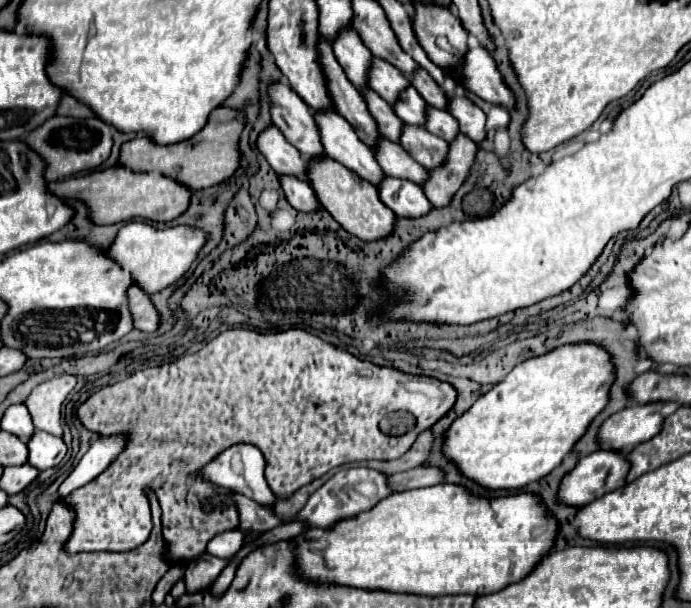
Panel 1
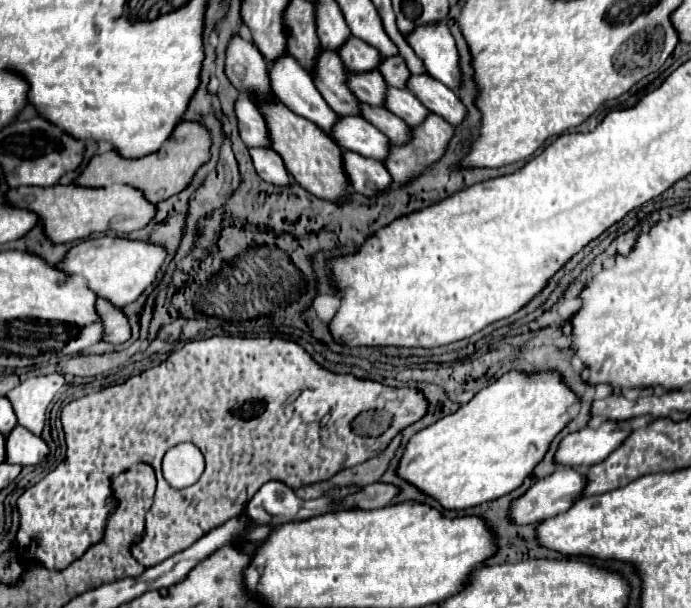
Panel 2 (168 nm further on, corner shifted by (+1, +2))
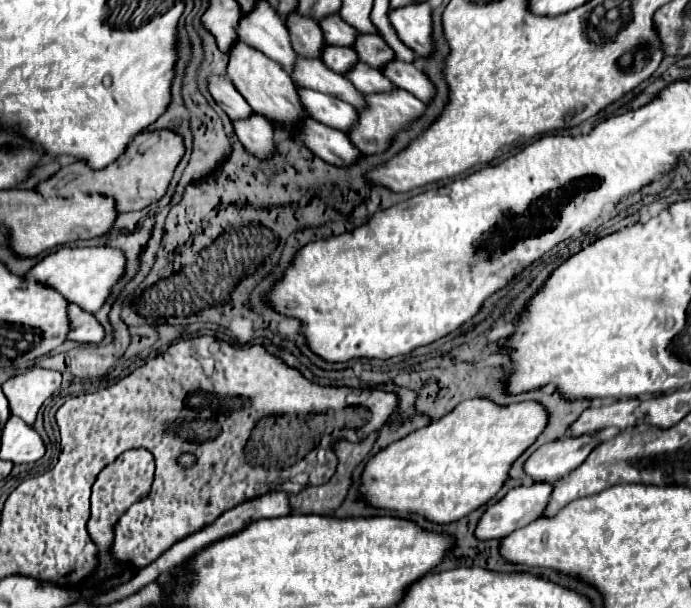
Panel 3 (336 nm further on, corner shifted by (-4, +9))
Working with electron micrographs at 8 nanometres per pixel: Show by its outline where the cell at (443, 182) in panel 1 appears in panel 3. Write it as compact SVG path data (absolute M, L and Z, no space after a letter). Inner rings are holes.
M391 89L391 91L383 91L383 93L363 93L363 99L365 99L365 107L357 109L359 119L347 131L347 137L365 155L385 151L389 145L389 139L401 127L405 127L407 123L411 123L415 117L419 117L425 111L425 103L421 103L419 99L415 99L413 95L409 95L403 89Z

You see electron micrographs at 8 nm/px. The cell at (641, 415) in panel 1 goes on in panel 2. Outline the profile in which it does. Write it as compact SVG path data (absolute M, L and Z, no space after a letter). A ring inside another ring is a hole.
M606 420L598 428L582 428L574 434L568 434L556 452L556 462L572 468L588 468L596 462L602 462L612 454L624 440L632 434L630 420L612 422Z

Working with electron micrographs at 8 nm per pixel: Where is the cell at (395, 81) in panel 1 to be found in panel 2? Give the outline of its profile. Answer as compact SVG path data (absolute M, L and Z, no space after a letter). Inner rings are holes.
M350 38L344 46L344 50L340 50L340 58L344 58L344 64L348 66L348 72L352 74L366 74L366 72L374 72L380 68L382 64L382 54L366 44L360 38Z

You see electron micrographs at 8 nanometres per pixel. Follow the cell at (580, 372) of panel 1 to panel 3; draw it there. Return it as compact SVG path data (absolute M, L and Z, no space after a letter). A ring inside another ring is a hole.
M469 399L459 403L449 415L429 423L423 429L391 443L373 455L361 473L359 499L375 509L389 509L399 513L415 513L431 523L453 523L477 507L485 505L507 479L511 463L543 433L547 425L547 411L535 401L525 401L509 407L497 407L487 399Z

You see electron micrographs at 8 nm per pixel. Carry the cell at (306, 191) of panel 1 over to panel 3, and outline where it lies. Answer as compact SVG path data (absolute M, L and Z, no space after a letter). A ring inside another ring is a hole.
M251 113L245 119L233 119L233 131L239 137L239 141L253 153L259 155L259 159L265 159L273 155L273 143L275 135L269 131L269 123L263 115Z

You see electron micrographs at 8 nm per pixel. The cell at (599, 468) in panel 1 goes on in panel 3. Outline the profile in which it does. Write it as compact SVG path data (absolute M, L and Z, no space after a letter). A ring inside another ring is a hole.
M531 483L511 489L501 501L487 507L487 511L481 515L475 537L479 541L503 539L509 533L529 525L543 515L549 495L551 487L543 483Z

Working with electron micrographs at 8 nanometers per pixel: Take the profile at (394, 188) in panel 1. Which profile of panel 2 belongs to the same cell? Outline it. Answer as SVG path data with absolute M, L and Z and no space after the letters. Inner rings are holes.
M344 152L344 170L348 170L348 178L352 178L352 188L358 194L380 196L392 186L392 176L380 160Z

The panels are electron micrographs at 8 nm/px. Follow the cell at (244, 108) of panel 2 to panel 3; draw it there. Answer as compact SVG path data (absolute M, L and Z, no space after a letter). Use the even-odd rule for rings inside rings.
M209 75L207 77L207 89L215 103L231 117L231 119L245 119L249 115L249 103L241 97L241 93L233 87L231 79L225 75Z

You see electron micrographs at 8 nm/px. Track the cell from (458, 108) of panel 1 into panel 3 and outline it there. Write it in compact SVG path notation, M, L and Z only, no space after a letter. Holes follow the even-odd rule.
M389 61L381 67L381 73L399 89L409 91L411 95L415 95L417 99L421 99L423 103L429 103L435 87L433 83L425 77L425 73L421 69L417 69L413 63L403 63L403 61Z

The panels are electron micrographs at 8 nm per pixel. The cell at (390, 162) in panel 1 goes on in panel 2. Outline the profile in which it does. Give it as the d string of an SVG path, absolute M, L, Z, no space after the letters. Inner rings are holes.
M344 116L336 128L336 144L342 150L364 154L366 158L386 160L390 142L388 138L362 116Z

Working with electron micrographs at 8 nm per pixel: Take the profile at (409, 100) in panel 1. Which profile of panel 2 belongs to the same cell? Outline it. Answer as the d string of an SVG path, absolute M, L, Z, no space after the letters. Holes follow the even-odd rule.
M350 74L352 86L350 90L366 104L382 108L386 102L388 84L384 82L382 74Z

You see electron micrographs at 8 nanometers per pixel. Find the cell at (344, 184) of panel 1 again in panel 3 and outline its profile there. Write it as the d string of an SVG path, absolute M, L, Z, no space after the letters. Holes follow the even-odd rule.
M239 39L229 49L227 77L233 81L237 91L241 91L251 109L267 119L277 119L277 123L297 123L301 115L305 115L305 111L301 111L301 105L297 103L295 85L291 77L285 73L285 69Z

